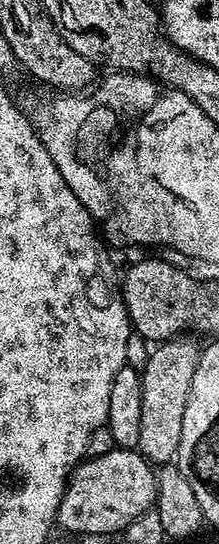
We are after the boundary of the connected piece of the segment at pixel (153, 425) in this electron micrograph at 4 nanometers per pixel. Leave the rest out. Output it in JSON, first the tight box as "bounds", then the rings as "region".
{"bounds":[138,339,199,467],"region":[[[171,339],[155,344],[154,354],[146,361],[142,374],[142,398],[140,443],[138,449],[147,461],[161,467],[178,456],[180,431],[184,427],[184,411],[188,407],[188,395],[192,387],[192,375],[198,366],[199,346],[186,339]]]}

